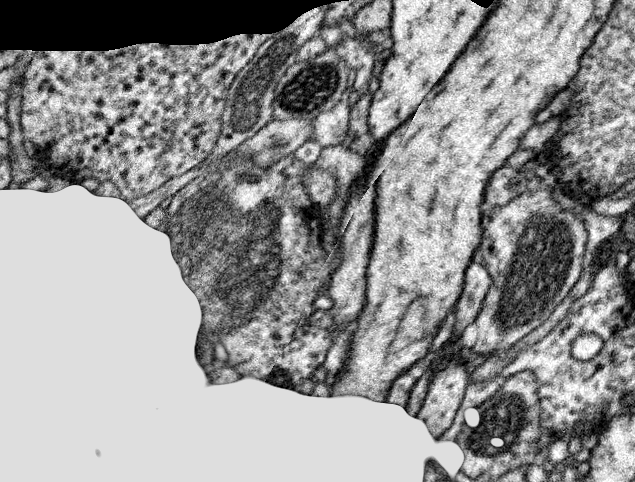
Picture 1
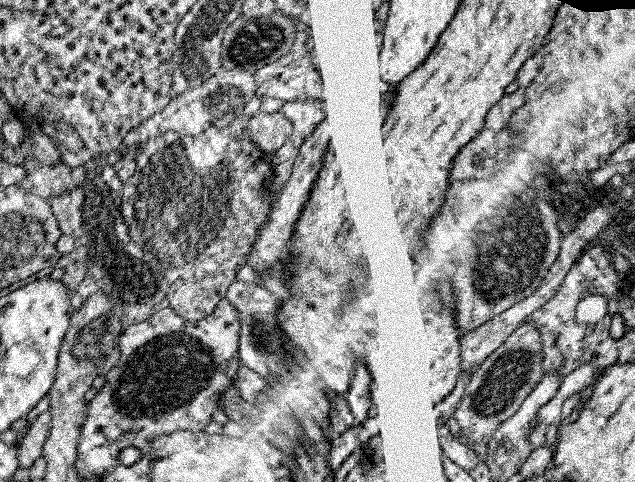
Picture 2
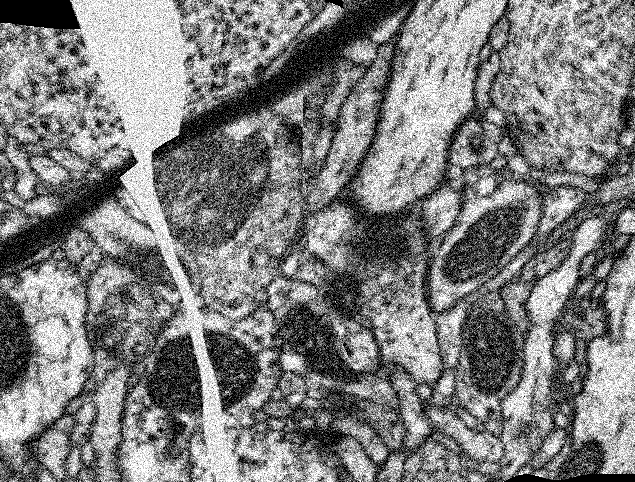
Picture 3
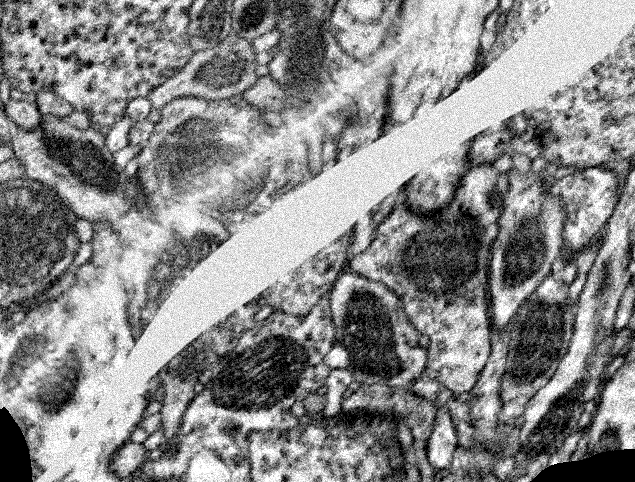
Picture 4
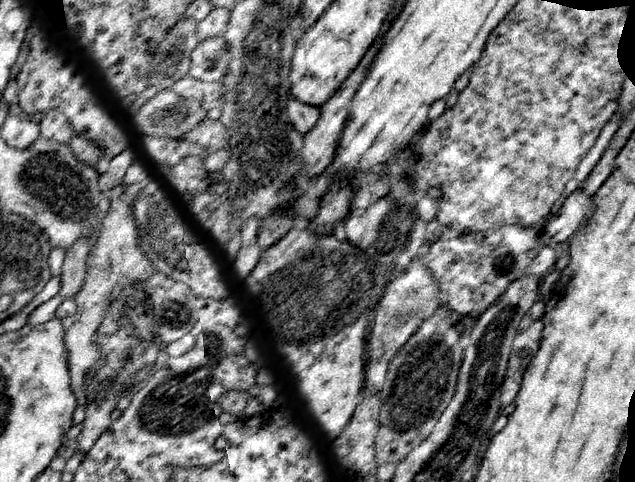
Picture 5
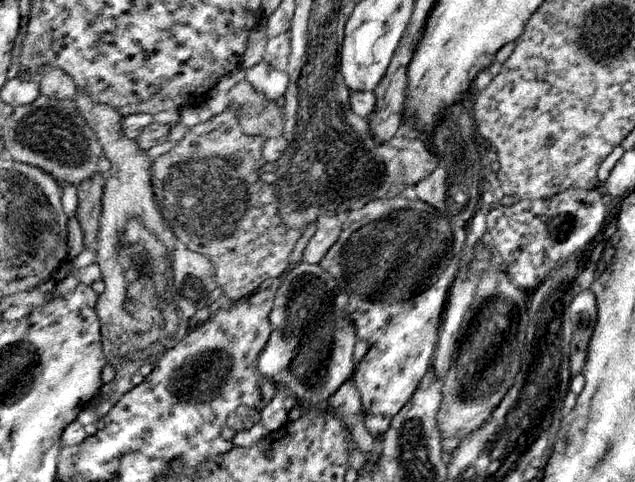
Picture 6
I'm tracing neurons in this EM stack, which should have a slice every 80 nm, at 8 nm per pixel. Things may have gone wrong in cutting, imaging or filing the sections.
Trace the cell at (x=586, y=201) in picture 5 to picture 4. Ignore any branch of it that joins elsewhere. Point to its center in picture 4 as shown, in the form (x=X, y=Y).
(x=553, y=415)

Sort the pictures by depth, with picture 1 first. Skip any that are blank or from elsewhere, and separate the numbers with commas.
1, 2, 3, 4, 5, 6

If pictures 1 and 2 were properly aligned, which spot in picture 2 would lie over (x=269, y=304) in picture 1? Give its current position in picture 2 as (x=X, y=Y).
(x=214, y=247)

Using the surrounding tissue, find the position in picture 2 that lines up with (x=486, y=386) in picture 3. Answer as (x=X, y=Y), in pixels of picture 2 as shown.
(x=488, y=405)

